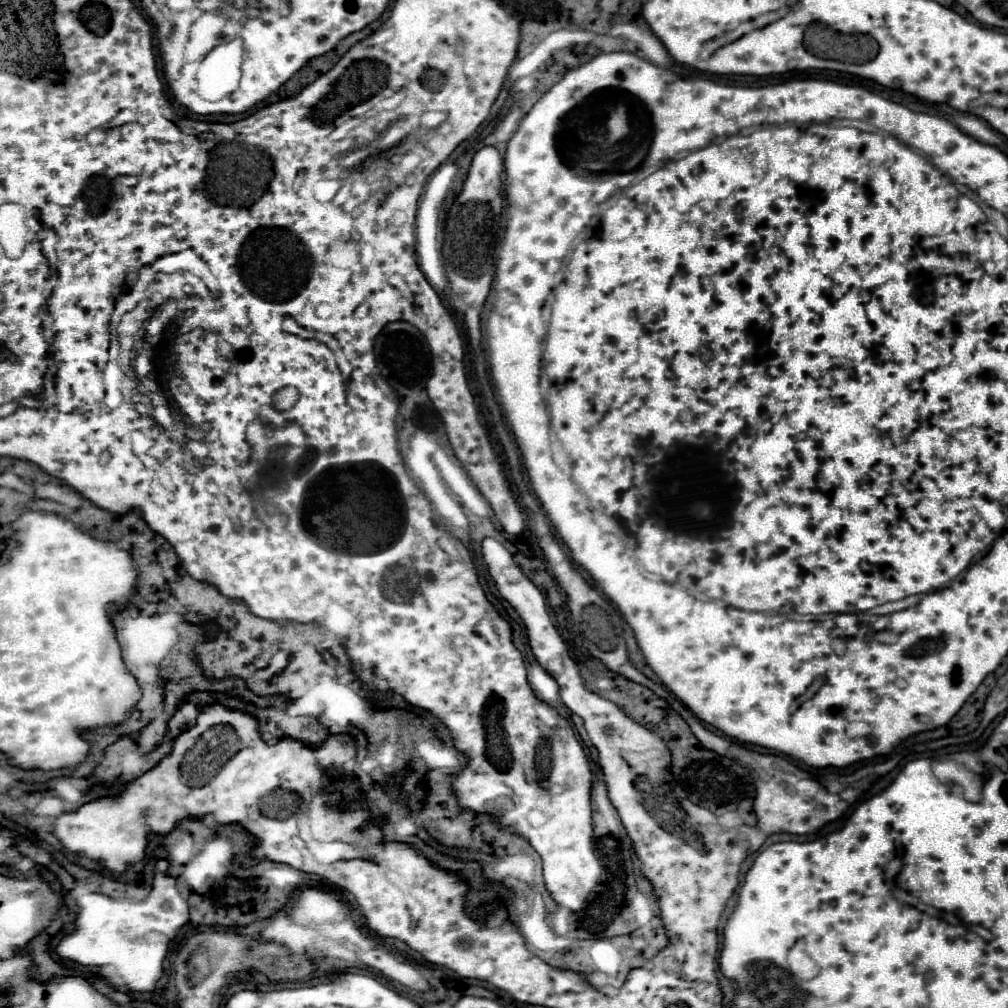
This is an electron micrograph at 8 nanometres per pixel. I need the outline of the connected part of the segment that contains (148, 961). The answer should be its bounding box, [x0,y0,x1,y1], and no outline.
[56,858,188,992]

